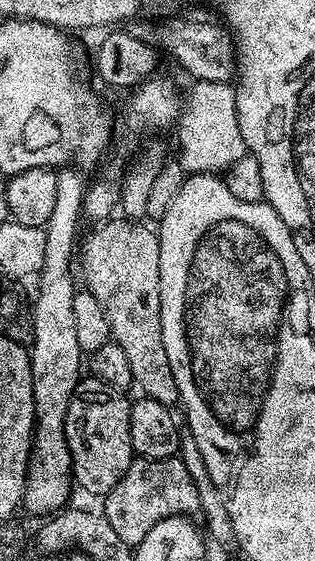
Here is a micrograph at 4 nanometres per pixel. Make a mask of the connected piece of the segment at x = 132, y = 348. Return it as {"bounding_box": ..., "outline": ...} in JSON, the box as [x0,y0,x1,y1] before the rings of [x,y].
{"bounding_box":[78,219,180,407],"outline":[[[108,219],[88,241],[88,251],[78,257],[78,269],[84,272],[87,292],[98,299],[104,308],[108,326],[112,332],[111,340],[126,351],[130,359],[130,371],[135,388],[141,394],[169,407],[180,400],[180,392],[170,371],[170,359],[166,359],[166,347],[162,343],[162,315],[160,314],[160,238],[147,229],[139,220]]]}

